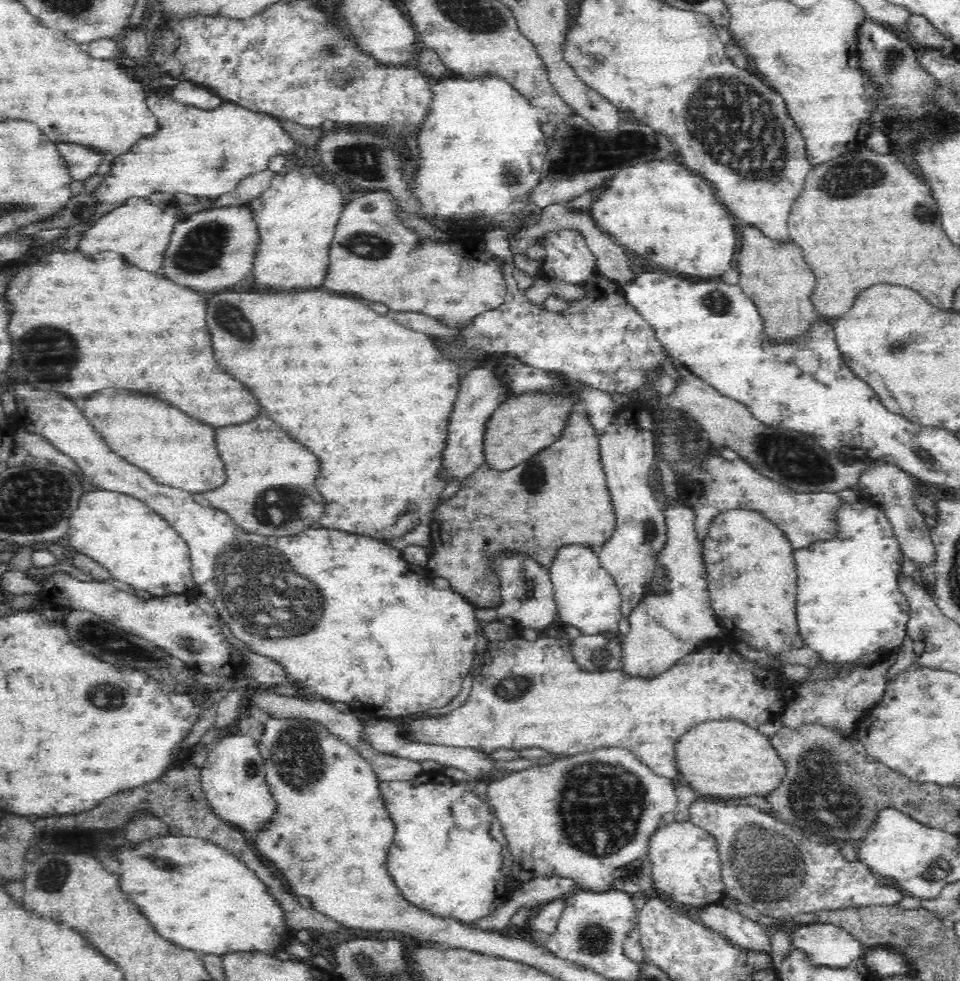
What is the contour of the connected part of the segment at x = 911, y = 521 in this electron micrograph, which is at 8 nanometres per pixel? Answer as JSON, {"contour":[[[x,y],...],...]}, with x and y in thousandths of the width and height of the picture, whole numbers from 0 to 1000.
{"contour":[[[913,470],[910,476],[897,483],[894,495],[902,509],[917,513],[931,537],[931,543],[938,554],[938,559],[946,571],[950,571],[953,581],[965,581],[972,579],[975,571],[975,560],[971,552],[970,539],[967,539],[963,527],[953,519],[949,510],[949,499],[952,497],[952,487],[946,482],[942,482],[932,474],[923,470]]]}

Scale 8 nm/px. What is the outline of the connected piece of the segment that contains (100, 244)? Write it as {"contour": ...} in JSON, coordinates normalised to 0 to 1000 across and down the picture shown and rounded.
{"contour":[[[138,202],[121,214],[107,218],[102,225],[98,225],[95,232],[84,241],[81,255],[88,261],[98,261],[104,257],[123,257],[133,269],[146,275],[163,277],[163,273],[167,273],[167,269],[171,267],[169,259],[172,259],[181,230],[194,222],[193,220],[194,217],[185,206],[167,212],[154,206],[152,202]]]}

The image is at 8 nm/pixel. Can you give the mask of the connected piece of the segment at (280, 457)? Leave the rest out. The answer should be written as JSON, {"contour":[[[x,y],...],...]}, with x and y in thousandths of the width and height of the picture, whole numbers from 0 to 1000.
{"contour":[[[270,423],[255,432],[225,438],[223,449],[235,475],[235,491],[225,499],[199,503],[208,516],[230,520],[256,542],[274,547],[304,546],[331,530],[331,524],[335,524],[335,510],[327,499],[331,469],[317,455],[302,449],[288,430]]]}

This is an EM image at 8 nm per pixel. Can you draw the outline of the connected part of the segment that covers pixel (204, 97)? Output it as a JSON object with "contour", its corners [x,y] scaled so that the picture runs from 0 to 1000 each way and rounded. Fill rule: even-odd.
{"contour":[[[189,82],[181,88],[179,94],[181,96],[177,100],[198,108],[209,110],[210,112],[227,110],[233,103],[221,91],[204,83]]]}

